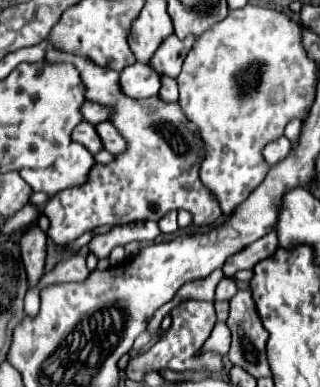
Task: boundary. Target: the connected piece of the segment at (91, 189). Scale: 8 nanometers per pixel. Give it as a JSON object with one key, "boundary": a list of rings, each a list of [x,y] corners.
{"boundary":[[[56,46],[46,48],[44,62],[72,62],[76,70],[80,70],[86,100],[108,106],[112,110],[110,122],[126,140],[126,150],[114,156],[110,164],[94,164],[84,184],[58,192],[48,200],[44,214],[50,220],[48,236],[56,244],[70,244],[80,234],[104,224],[116,226],[135,221],[158,222],[172,210],[184,209],[190,212],[192,226],[196,228],[210,226],[222,216],[218,202],[198,178],[204,144],[200,138],[196,138],[196,134],[190,132],[188,126],[182,124],[186,116],[182,114],[178,102],[164,102],[160,98],[132,100],[122,94],[118,74],[114,70],[104,70],[104,66],[96,66],[94,62],[88,62],[88,58],[80,58],[80,54],[56,50]]]}

